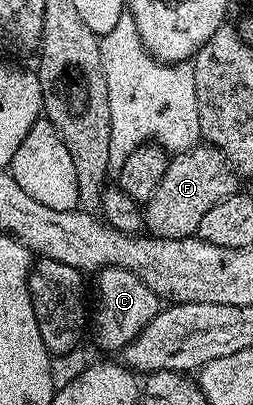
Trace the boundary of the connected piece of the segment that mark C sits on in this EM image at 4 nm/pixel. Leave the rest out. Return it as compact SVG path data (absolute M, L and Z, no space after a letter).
M110 265L108 269L100 270L96 277L97 310L94 313L92 310L91 313L91 337L93 333L93 337L101 349L123 350L127 347L127 343L136 339L139 331L143 331L143 327L147 327L147 323L151 323L151 319L155 319L155 315L161 312L163 308L162 298L157 297L155 291L151 291L151 287L147 287L147 283L143 283L143 279L139 279L134 273L123 267Z

